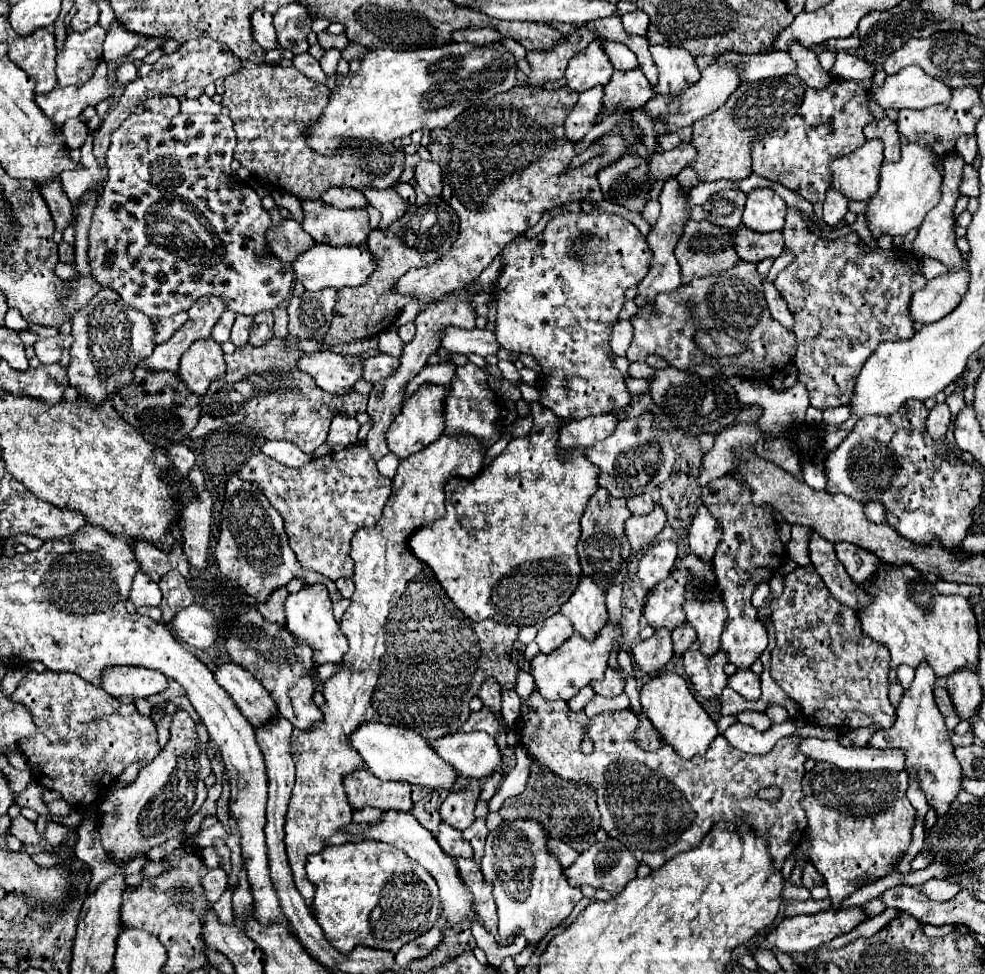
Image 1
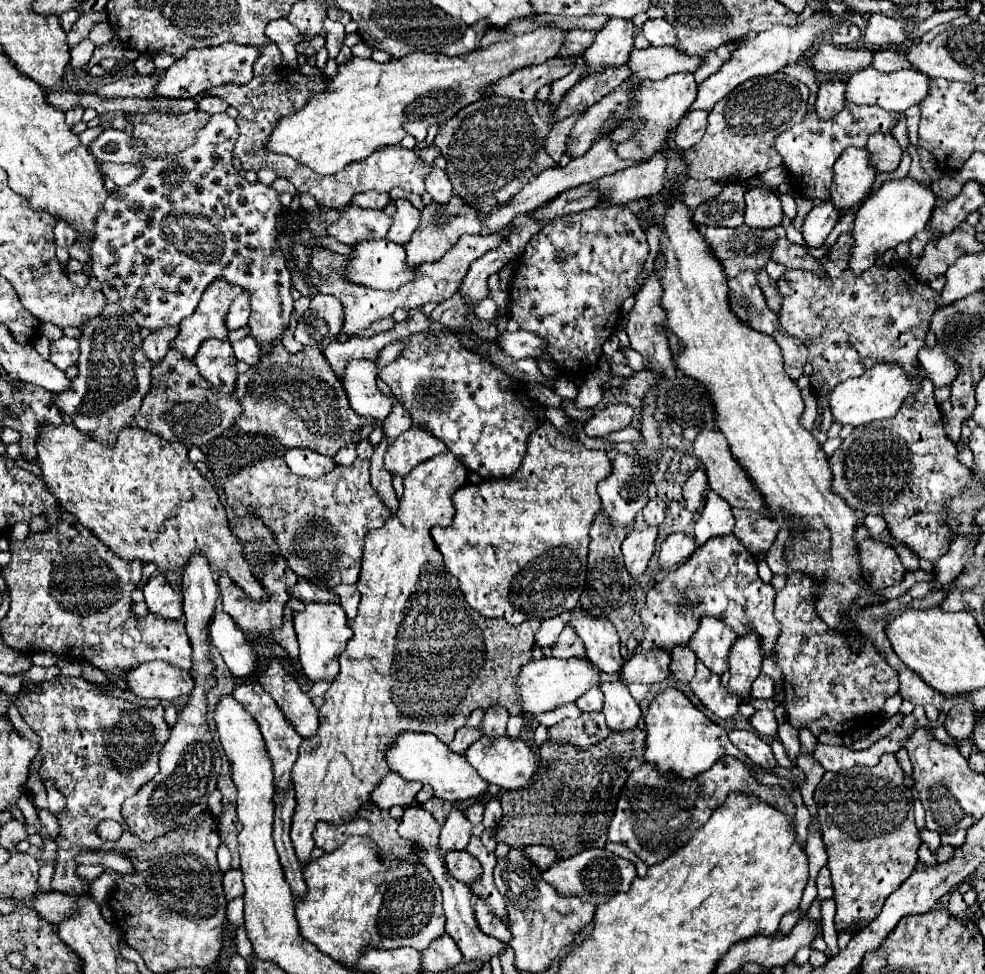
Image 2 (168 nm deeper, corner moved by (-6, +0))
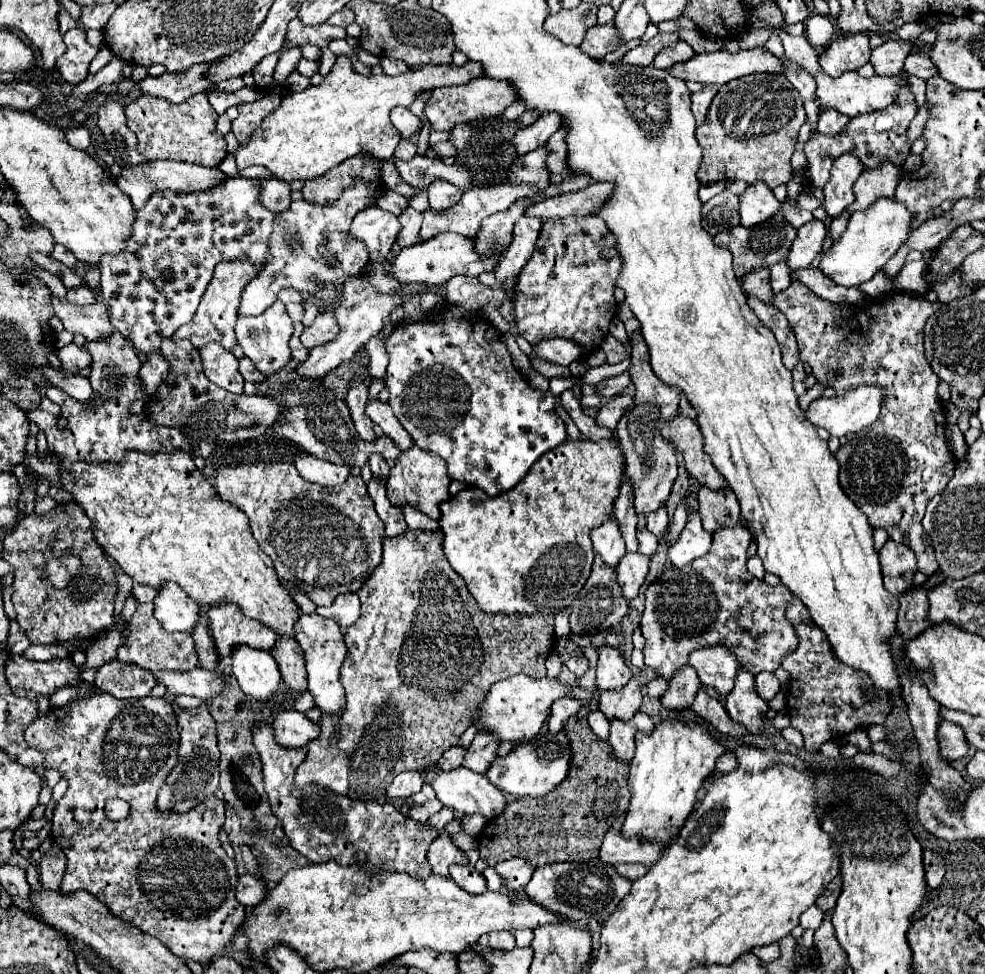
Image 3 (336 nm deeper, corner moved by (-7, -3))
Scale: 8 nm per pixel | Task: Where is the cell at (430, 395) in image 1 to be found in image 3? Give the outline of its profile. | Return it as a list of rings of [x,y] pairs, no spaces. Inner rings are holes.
[[[412,444],[408,450],[402,450],[402,454],[396,458],[396,464],[390,468],[390,476],[386,480],[388,496],[396,506],[412,504],[420,512],[428,514],[432,520],[440,518],[438,506],[450,498],[448,486],[450,486],[450,478],[446,470],[446,460],[442,460],[442,456],[436,456],[432,452],[424,452],[416,444]]]

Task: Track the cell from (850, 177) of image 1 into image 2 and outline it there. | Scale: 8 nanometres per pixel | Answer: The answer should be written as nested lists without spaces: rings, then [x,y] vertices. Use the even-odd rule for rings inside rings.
[[[849,147],[833,165],[831,201],[837,209],[849,209],[865,199],[875,181],[875,169],[869,167],[867,149]]]

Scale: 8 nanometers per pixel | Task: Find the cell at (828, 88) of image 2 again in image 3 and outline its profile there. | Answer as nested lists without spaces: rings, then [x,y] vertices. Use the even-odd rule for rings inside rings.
[[[824,108],[822,112],[820,112],[820,118],[818,118],[818,132],[820,134],[830,134],[830,136],[834,136],[834,134],[838,134],[838,132],[842,132],[842,128],[846,128],[846,124],[848,124],[848,116],[844,116],[844,114],[840,114],[838,110],[834,110],[834,108]]]

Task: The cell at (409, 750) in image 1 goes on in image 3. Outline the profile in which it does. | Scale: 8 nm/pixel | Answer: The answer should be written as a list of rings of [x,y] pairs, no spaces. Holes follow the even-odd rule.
[[[430,762],[424,770],[424,782],[430,784],[436,792],[436,798],[446,806],[446,808],[452,808],[456,810],[458,816],[466,816],[466,814],[482,814],[484,818],[494,818],[494,816],[500,816],[504,812],[504,806],[506,806],[506,794],[498,788],[494,788],[494,784],[490,784],[490,780],[486,780],[484,774],[478,774],[478,772],[472,772],[464,766],[458,766],[450,772],[444,772],[440,770],[434,762]]]

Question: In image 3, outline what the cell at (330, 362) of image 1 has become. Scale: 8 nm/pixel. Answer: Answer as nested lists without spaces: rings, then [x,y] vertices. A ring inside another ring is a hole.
[[[378,398],[368,400],[368,404],[366,404],[366,416],[368,416],[374,424],[378,424],[378,426],[384,430],[384,434],[390,436],[390,438],[400,446],[400,450],[406,450],[406,448],[412,446],[412,440],[410,440],[408,432],[404,430],[404,426],[402,426],[402,424],[398,422],[398,418],[394,416],[390,404],[380,402]]]

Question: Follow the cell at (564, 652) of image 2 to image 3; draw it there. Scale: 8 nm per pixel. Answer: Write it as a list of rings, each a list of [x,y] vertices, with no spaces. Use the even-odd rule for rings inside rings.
[[[572,656],[568,662],[566,662],[566,666],[568,666],[568,670],[572,670],[576,676],[582,676],[586,670],[588,670],[588,660],[586,660],[586,656]]]

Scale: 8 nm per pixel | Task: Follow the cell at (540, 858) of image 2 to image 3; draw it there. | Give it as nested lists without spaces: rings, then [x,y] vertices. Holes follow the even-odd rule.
[[[519,857],[498,862],[494,868],[506,880],[506,884],[512,890],[522,890],[524,884],[530,881],[534,872],[534,868],[530,866],[530,862],[526,862],[526,860]]]

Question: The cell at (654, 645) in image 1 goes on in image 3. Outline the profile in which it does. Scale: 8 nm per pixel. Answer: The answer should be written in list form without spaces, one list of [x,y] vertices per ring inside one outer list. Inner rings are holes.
[[[648,666],[636,670],[634,676],[630,678],[630,684],[626,684],[624,688],[602,692],[598,698],[598,708],[606,714],[608,720],[612,718],[630,720],[630,716],[634,716],[634,712],[642,704],[644,686],[654,678],[658,678],[658,672],[654,672]]]

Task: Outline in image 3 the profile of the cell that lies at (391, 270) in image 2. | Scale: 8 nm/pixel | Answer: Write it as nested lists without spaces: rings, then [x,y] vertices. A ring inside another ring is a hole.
[[[442,232],[442,234],[426,240],[424,244],[402,248],[394,256],[394,260],[388,260],[384,264],[384,272],[386,272],[386,276],[398,280],[400,284],[418,282],[418,284],[428,284],[428,286],[442,286],[456,274],[478,276],[482,272],[494,270],[498,258],[500,256],[482,258],[474,252],[474,240],[466,240],[464,236],[458,236],[458,234],[452,234],[452,232]]]

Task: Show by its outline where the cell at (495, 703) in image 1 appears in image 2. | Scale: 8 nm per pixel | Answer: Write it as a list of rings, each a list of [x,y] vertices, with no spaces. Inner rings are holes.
[[[493,705],[485,711],[485,717],[479,725],[479,731],[485,735],[485,737],[501,737],[505,735],[505,725],[507,725],[507,719],[509,719],[509,713],[505,707],[501,705]]]

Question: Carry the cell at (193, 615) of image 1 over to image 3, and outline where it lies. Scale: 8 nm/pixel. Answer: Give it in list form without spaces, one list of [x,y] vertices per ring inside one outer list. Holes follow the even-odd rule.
[[[246,644],[232,648],[232,674],[244,694],[254,700],[268,700],[278,692],[280,670],[276,660],[266,650],[254,650]]]

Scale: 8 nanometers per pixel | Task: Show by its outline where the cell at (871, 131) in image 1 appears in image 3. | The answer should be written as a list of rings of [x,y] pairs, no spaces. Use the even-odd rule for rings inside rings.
[[[890,160],[880,162],[876,168],[864,170],[854,184],[856,200],[848,208],[848,212],[868,208],[874,200],[878,200],[878,196],[894,196],[894,190],[900,182],[900,174],[902,174],[902,168],[892,164]]]

